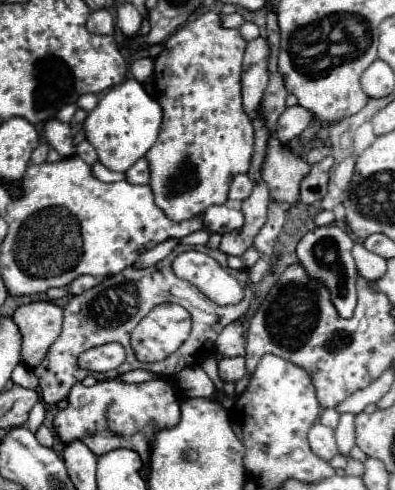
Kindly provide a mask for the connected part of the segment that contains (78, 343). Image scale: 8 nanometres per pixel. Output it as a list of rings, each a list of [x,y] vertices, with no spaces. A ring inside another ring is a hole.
[[[178,245],[166,259],[162,259],[160,263],[156,263],[154,267],[148,267],[148,269],[126,267],[124,271],[120,271],[120,275],[106,277],[94,289],[70,299],[70,303],[64,307],[64,327],[62,327],[60,337],[50,347],[46,359],[34,369],[36,377],[40,379],[40,393],[42,393],[44,403],[48,403],[48,405],[60,403],[62,399],[66,399],[66,395],[72,389],[72,385],[82,381],[88,375],[94,375],[96,379],[108,379],[108,377],[116,377],[118,373],[124,373],[124,371],[148,369],[148,371],[172,377],[172,375],[180,373],[184,367],[202,365],[214,353],[214,341],[216,341],[218,333],[228,323],[236,321],[238,317],[242,317],[248,311],[250,299],[252,299],[248,273],[244,269],[242,271],[230,269],[228,273],[238,279],[238,283],[244,287],[246,295],[236,305],[216,305],[200,289],[196,289],[194,285],[178,279],[172,273],[172,261],[186,249],[188,249],[186,245]],[[160,303],[178,303],[178,305],[182,305],[192,315],[192,335],[180,345],[178,351],[168,355],[164,361],[156,361],[156,363],[144,365],[144,363],[140,363],[134,357],[134,351],[130,347],[130,331],[136,327],[136,321],[146,317],[152,311],[152,307],[160,305]],[[104,343],[120,343],[126,349],[126,361],[118,369],[108,371],[108,373],[92,373],[92,371],[80,369],[76,365],[80,353],[84,353],[84,351],[88,351],[92,347],[104,345]]]

